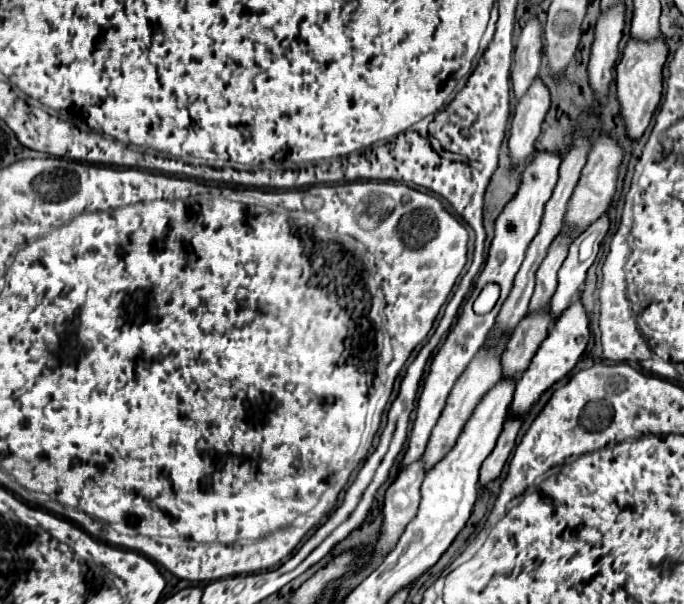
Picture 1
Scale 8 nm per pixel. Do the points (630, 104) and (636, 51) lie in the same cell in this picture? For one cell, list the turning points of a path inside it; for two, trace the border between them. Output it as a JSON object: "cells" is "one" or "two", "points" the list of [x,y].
{"cells":"one","points":[[625,95],[641,64]]}

